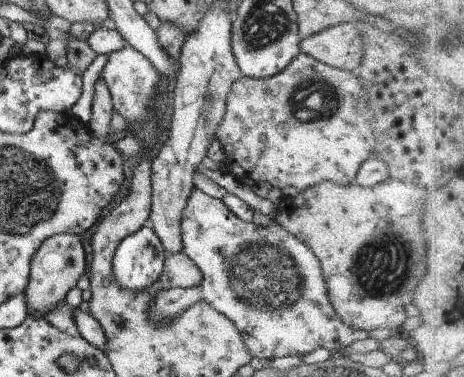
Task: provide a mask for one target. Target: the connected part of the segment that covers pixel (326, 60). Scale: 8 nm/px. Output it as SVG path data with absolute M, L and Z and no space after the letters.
M338 23L300 40L300 52L319 63L350 72L361 65L363 43L354 24Z

